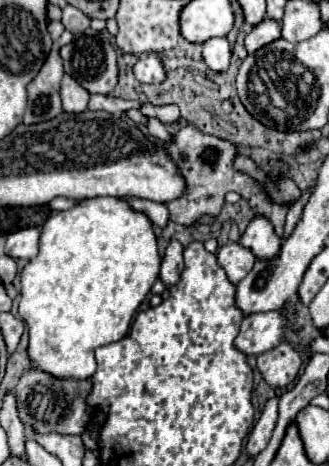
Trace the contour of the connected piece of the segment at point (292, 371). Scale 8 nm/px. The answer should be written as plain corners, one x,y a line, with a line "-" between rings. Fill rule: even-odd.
280,342
276,348
258,356
258,370
270,388
286,388
292,384
300,366
302,358
288,342

